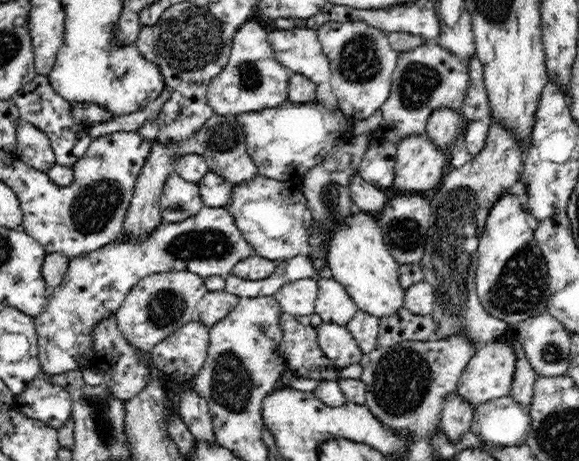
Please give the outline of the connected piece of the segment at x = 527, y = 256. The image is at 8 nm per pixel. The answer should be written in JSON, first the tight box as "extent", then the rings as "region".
{"extent":[475,188,552,324],"region":[[[516,188],[507,190],[493,204],[478,245],[475,289],[489,315],[516,324],[546,311],[552,298],[548,270],[534,238],[534,223],[521,205]]]}

